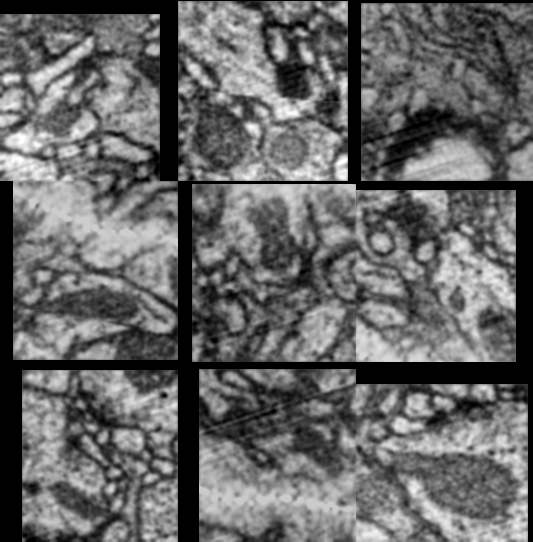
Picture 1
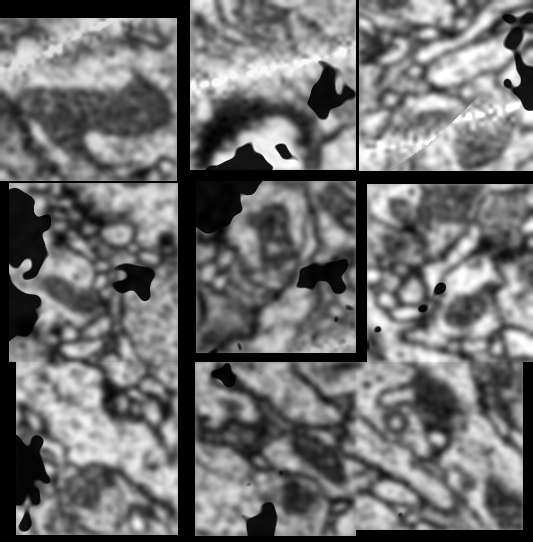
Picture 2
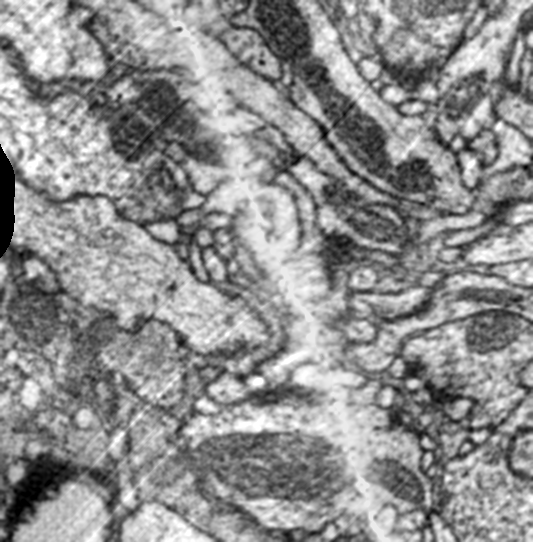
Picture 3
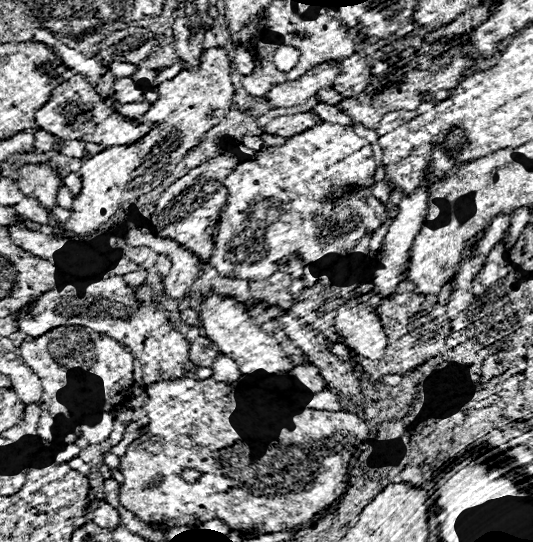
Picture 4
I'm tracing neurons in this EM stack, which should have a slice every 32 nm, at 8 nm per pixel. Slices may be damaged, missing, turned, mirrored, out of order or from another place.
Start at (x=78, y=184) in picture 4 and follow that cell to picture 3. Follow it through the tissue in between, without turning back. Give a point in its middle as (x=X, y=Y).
(x=471, y=168)

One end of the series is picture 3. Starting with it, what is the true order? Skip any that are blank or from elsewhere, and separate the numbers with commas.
3, 2, 1, 4

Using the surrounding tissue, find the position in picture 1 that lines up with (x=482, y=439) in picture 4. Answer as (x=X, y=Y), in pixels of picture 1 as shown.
(x=433, y=105)

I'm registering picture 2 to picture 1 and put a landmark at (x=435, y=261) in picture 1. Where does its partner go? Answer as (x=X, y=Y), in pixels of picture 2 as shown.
(x=449, y=441)

